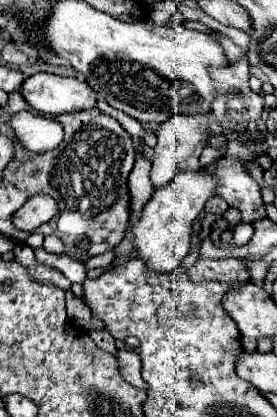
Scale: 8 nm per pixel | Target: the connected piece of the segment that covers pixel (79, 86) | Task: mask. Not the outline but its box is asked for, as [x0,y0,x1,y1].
[20,72,96,114]

